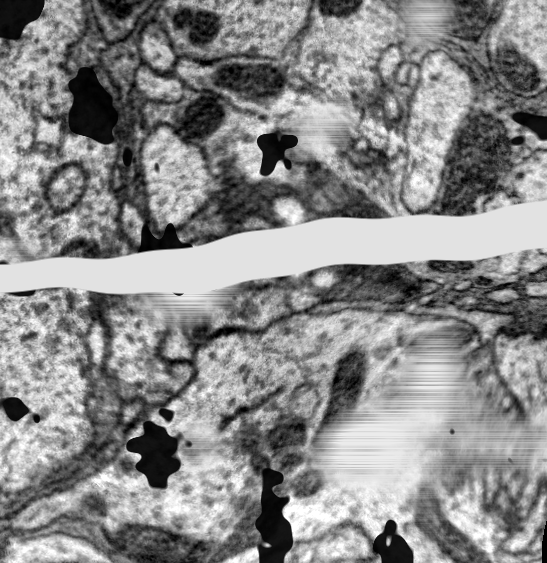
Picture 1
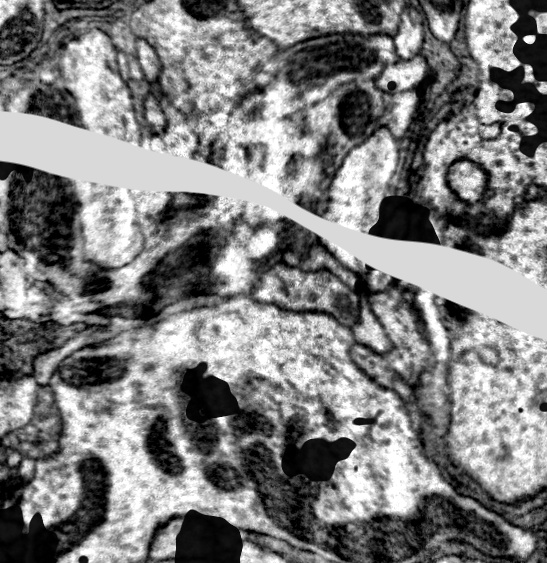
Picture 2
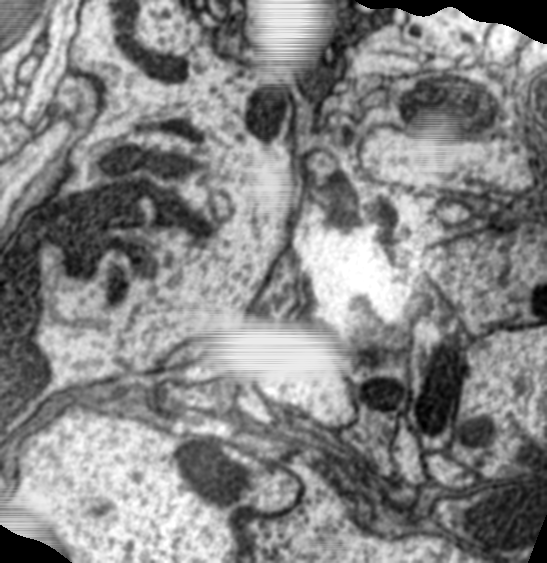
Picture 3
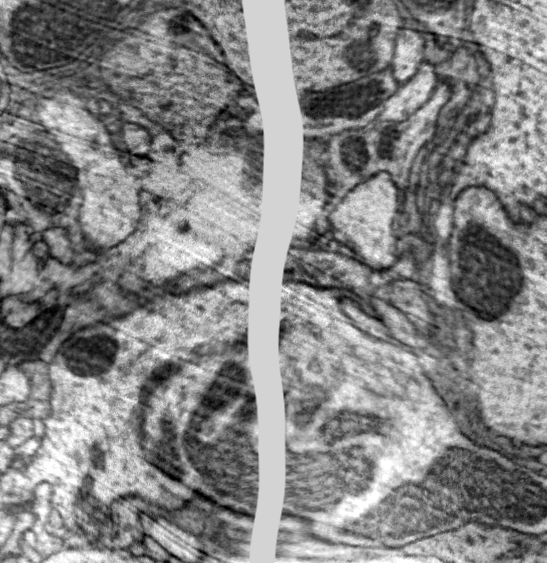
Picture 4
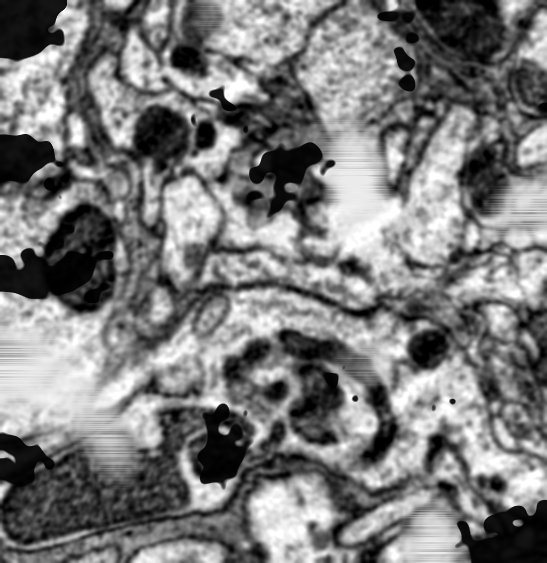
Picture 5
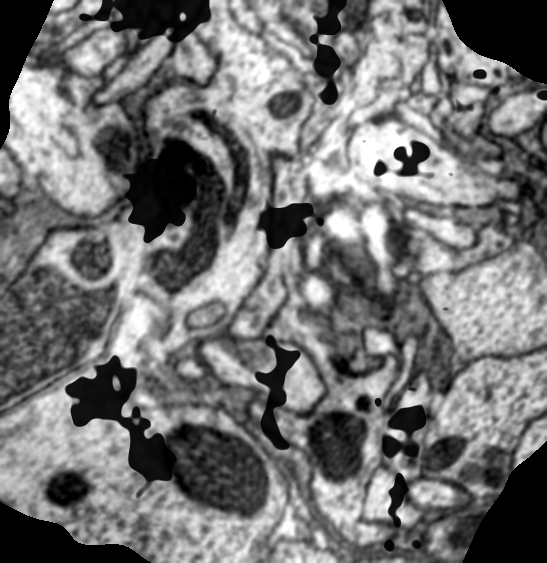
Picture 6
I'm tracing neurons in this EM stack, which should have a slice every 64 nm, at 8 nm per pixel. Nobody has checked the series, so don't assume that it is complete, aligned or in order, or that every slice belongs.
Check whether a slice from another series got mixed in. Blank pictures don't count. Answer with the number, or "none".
none

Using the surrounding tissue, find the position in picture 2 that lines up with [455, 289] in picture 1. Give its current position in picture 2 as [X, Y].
[73, 316]

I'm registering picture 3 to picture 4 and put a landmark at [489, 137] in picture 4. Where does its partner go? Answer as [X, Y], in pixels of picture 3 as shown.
[336, 521]

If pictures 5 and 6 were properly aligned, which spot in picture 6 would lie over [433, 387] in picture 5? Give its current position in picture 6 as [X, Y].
[251, 88]

